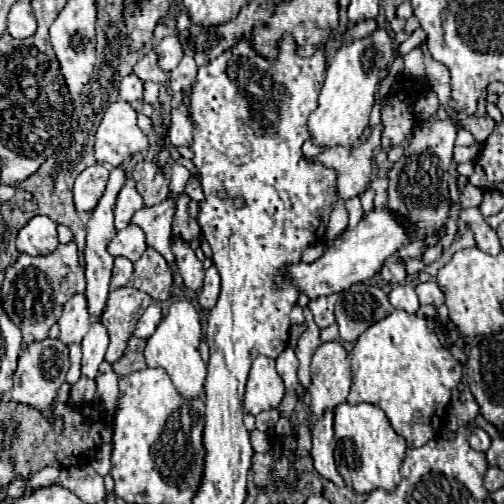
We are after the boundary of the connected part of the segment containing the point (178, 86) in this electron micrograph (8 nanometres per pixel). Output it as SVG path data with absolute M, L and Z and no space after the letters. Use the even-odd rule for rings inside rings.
M185 56L173 72L169 72L171 90L175 92L175 100L177 100L185 90L191 88L195 76L197 76L197 64L195 64L195 60L189 58L189 56Z

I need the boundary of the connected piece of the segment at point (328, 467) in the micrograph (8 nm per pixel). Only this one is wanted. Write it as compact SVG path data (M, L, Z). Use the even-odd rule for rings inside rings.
M327 410L321 418L317 418L313 422L311 428L311 436L313 436L313 448L311 448L311 456L315 462L317 472L331 480L337 486L345 486L343 478L339 476L335 464L333 464L333 448L335 448L335 438L333 438L333 410Z

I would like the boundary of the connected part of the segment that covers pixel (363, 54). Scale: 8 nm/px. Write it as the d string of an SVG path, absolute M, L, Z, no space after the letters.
M377 28L369 38L353 40L341 46L327 68L327 76L319 94L319 104L309 116L309 134L317 146L353 146L369 124L379 86L379 70L387 68L395 58L395 46L387 30Z

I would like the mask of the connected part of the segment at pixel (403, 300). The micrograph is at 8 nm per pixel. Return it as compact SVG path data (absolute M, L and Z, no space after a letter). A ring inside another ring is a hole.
M399 284L391 290L389 294L389 300L391 304L397 308L397 310L405 310L409 314L415 314L417 308L419 308L419 300L417 300L417 294L413 290L413 286L407 286L407 284Z

